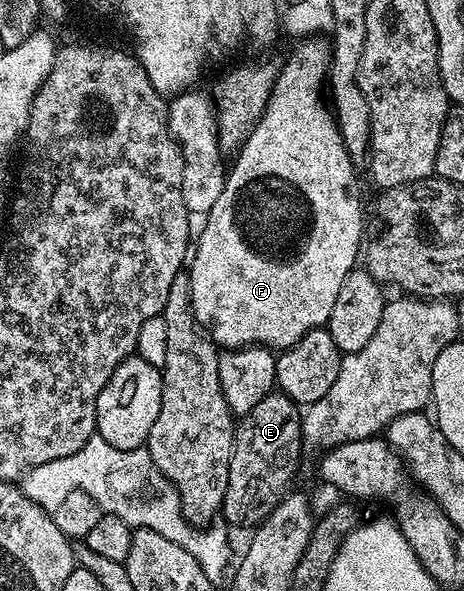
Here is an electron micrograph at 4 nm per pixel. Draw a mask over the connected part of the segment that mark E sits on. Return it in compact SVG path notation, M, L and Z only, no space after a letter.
M272 393L265 397L265 401L259 402L247 415L238 420L235 429L235 448L231 450L231 460L229 461L229 485L223 498L221 508L222 518L227 518L226 522L232 528L248 527L254 529L263 523L269 513L288 494L291 478L295 475L295 470L299 467L299 447L303 438L303 420L300 408L289 396L282 393Z

